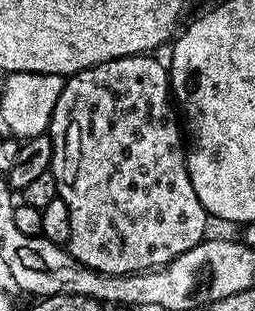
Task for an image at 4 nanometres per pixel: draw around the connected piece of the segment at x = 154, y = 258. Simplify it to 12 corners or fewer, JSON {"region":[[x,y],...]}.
{"region":[[170,72],[74,73],[48,122],[66,251],[149,272],[205,239]]}

